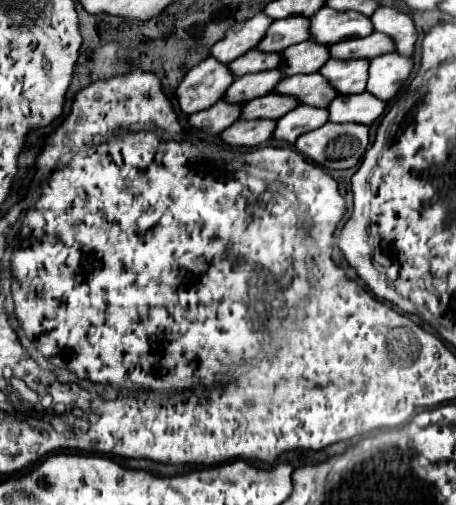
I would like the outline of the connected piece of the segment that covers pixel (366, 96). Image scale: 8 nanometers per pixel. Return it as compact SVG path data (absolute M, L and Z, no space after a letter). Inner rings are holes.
M365 91L357 95L337 95L327 111L331 123L371 125L385 111L385 103Z

